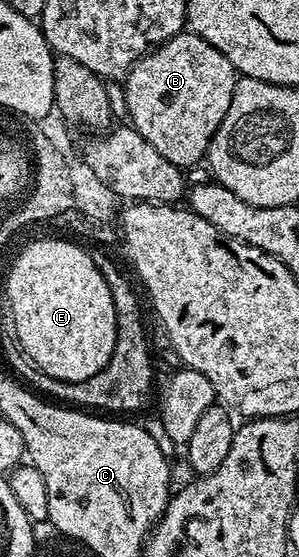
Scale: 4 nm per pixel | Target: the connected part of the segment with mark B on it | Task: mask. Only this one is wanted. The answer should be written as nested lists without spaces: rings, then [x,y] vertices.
[[[178,33],[138,59],[123,79],[124,102],[128,105],[129,116],[132,117],[131,125],[174,165],[187,168],[195,162],[203,163],[208,146],[230,108],[237,77],[236,69],[222,52],[218,52],[218,48],[206,44],[206,40],[194,33]]]

